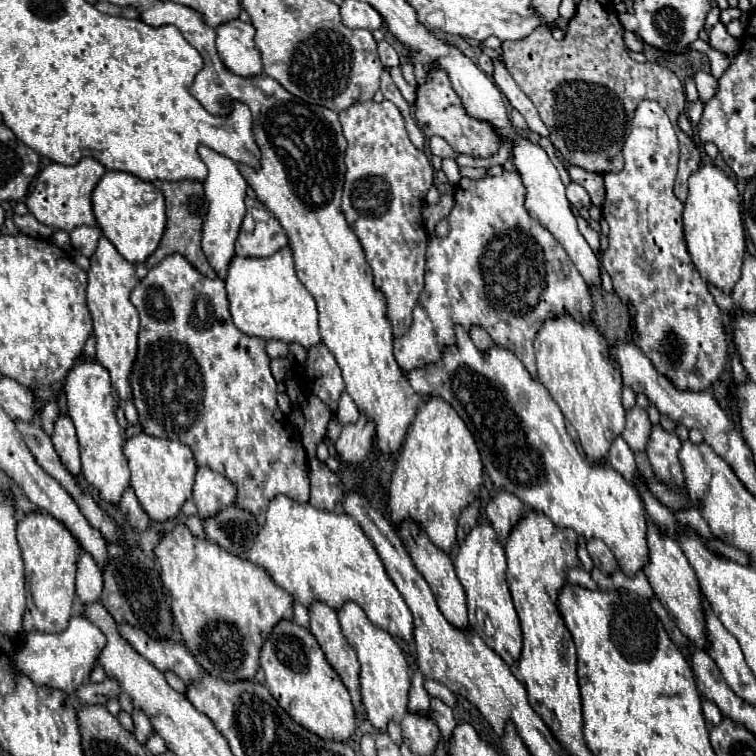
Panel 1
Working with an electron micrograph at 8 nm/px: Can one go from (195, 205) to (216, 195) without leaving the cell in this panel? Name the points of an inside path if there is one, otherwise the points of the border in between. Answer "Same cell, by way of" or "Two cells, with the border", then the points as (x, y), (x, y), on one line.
Two cells, with the border (203, 183), (204, 196), (208, 201), (208, 209), (202, 226), (201, 247), (210, 266), (216, 271), (217, 277)

